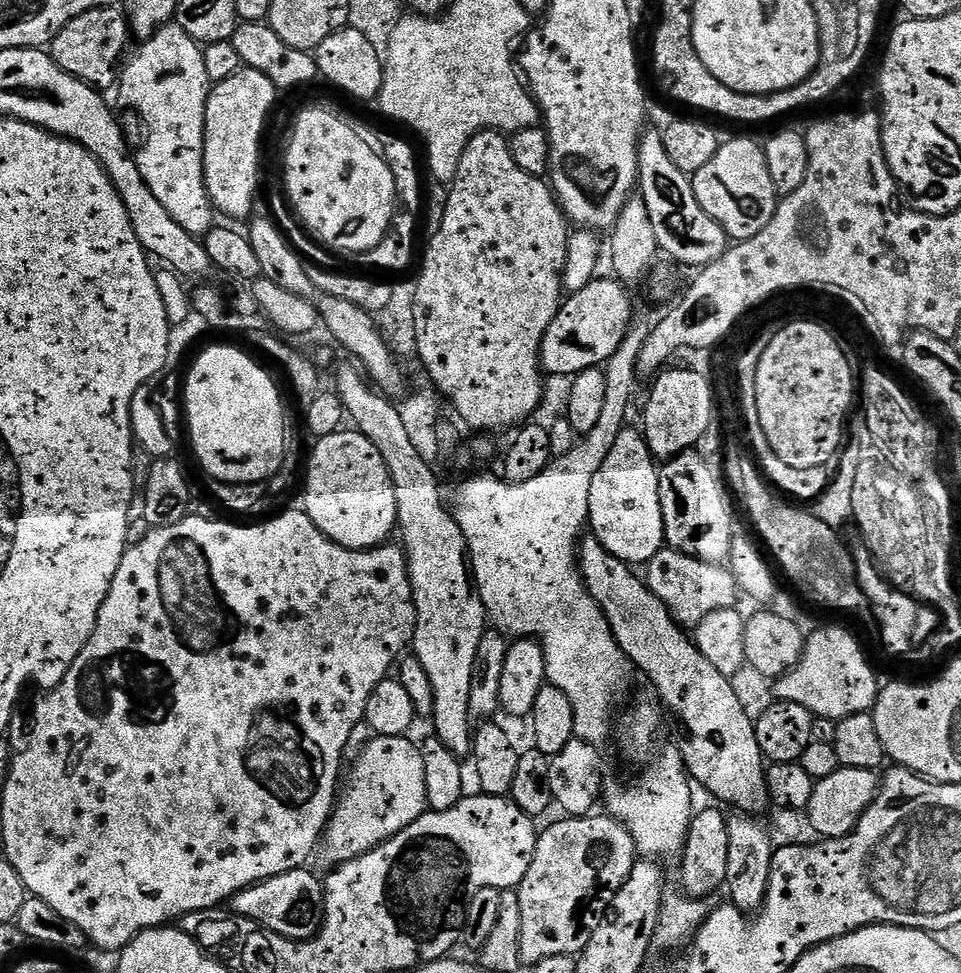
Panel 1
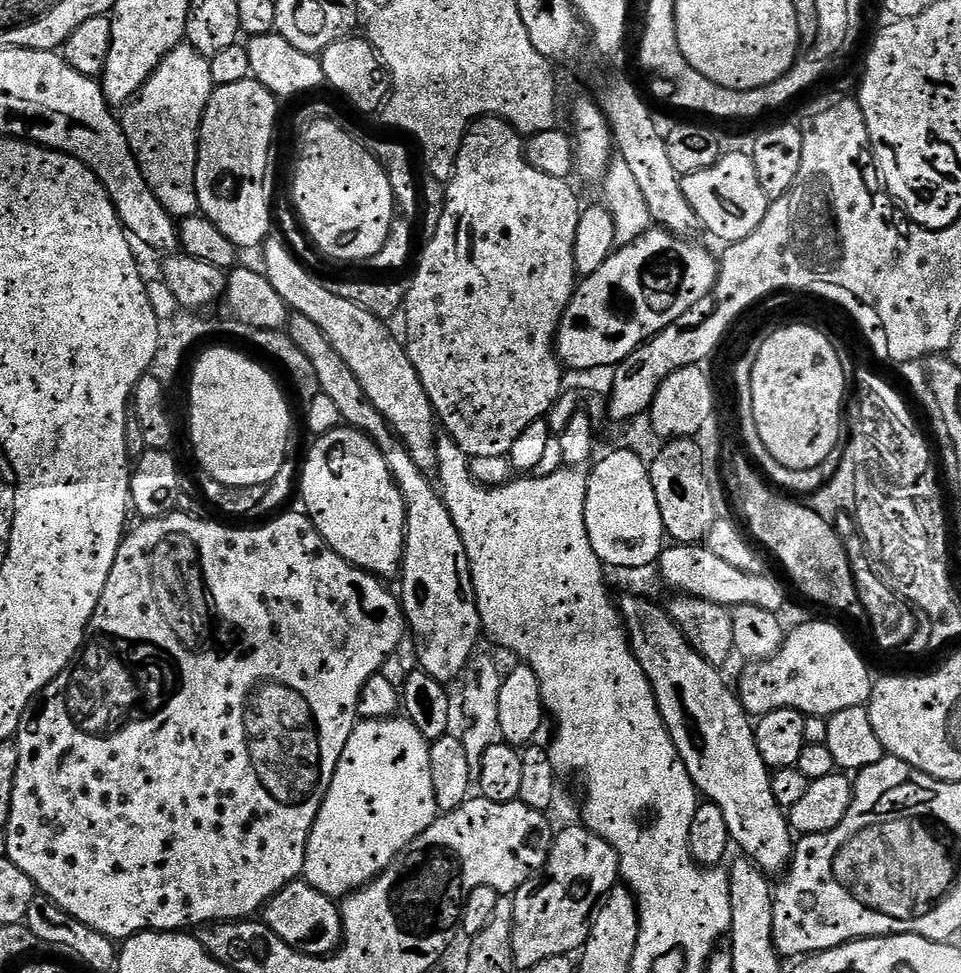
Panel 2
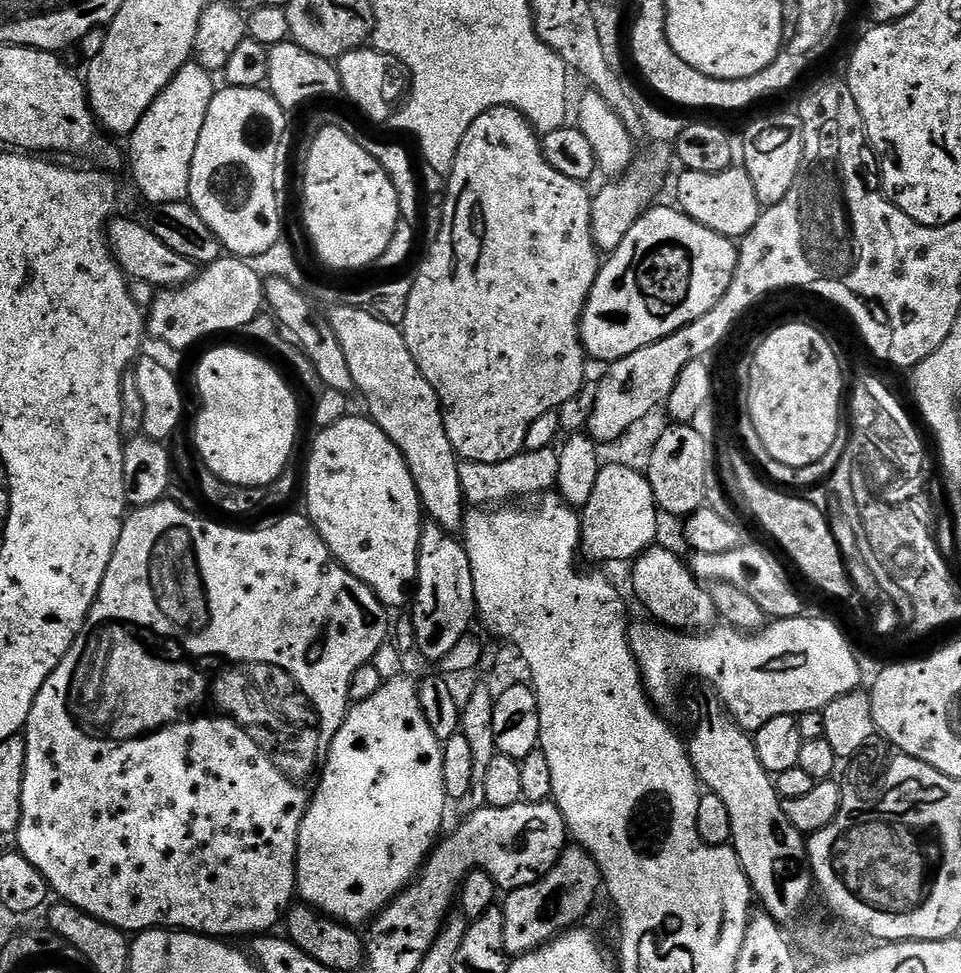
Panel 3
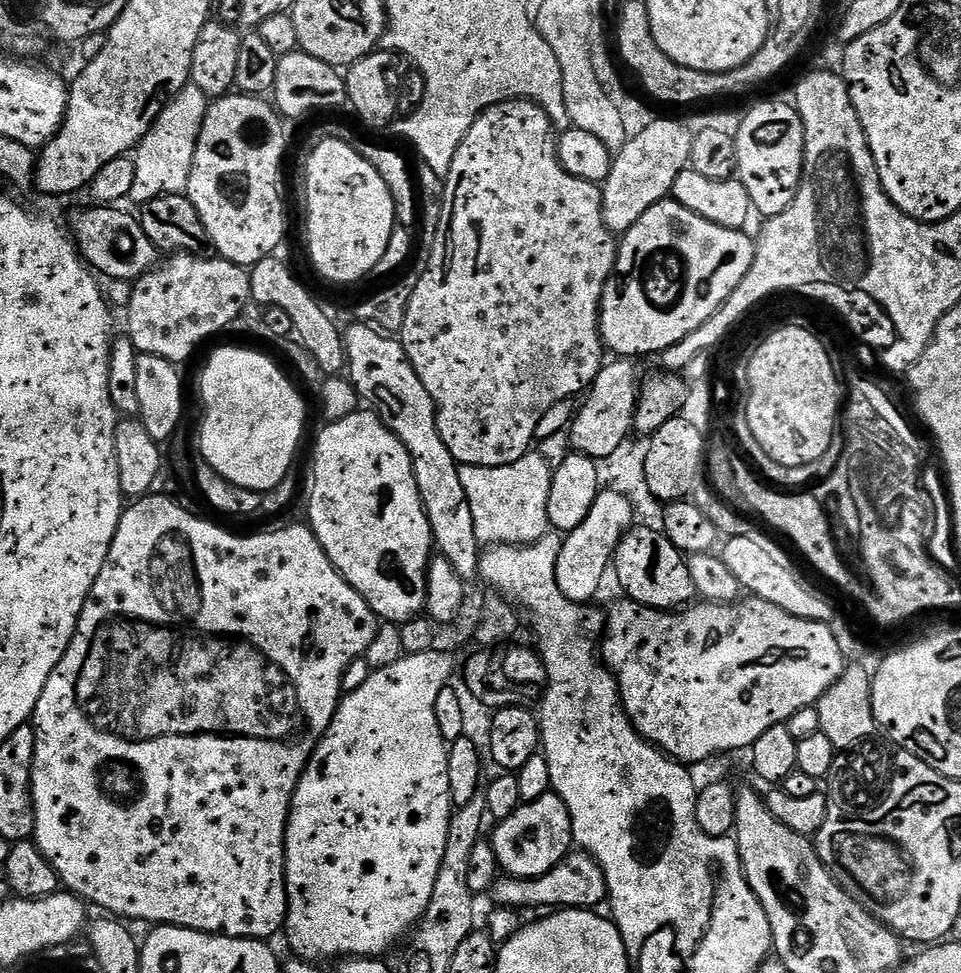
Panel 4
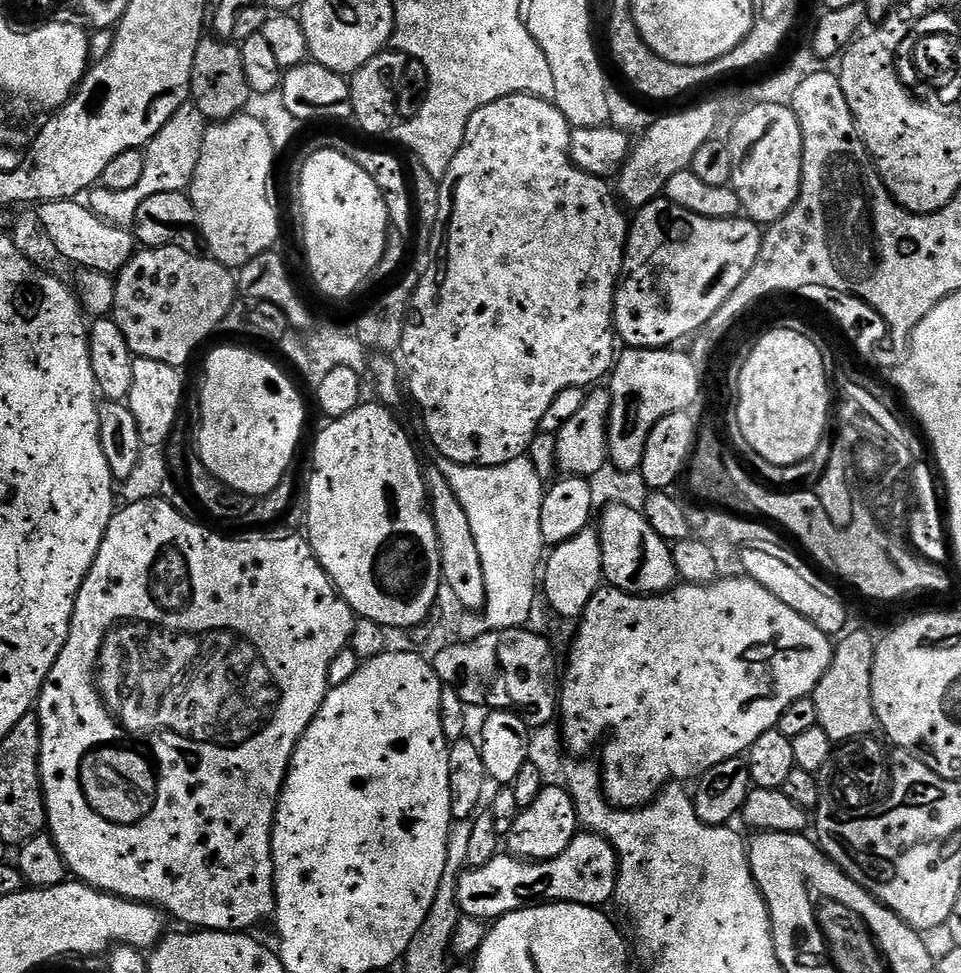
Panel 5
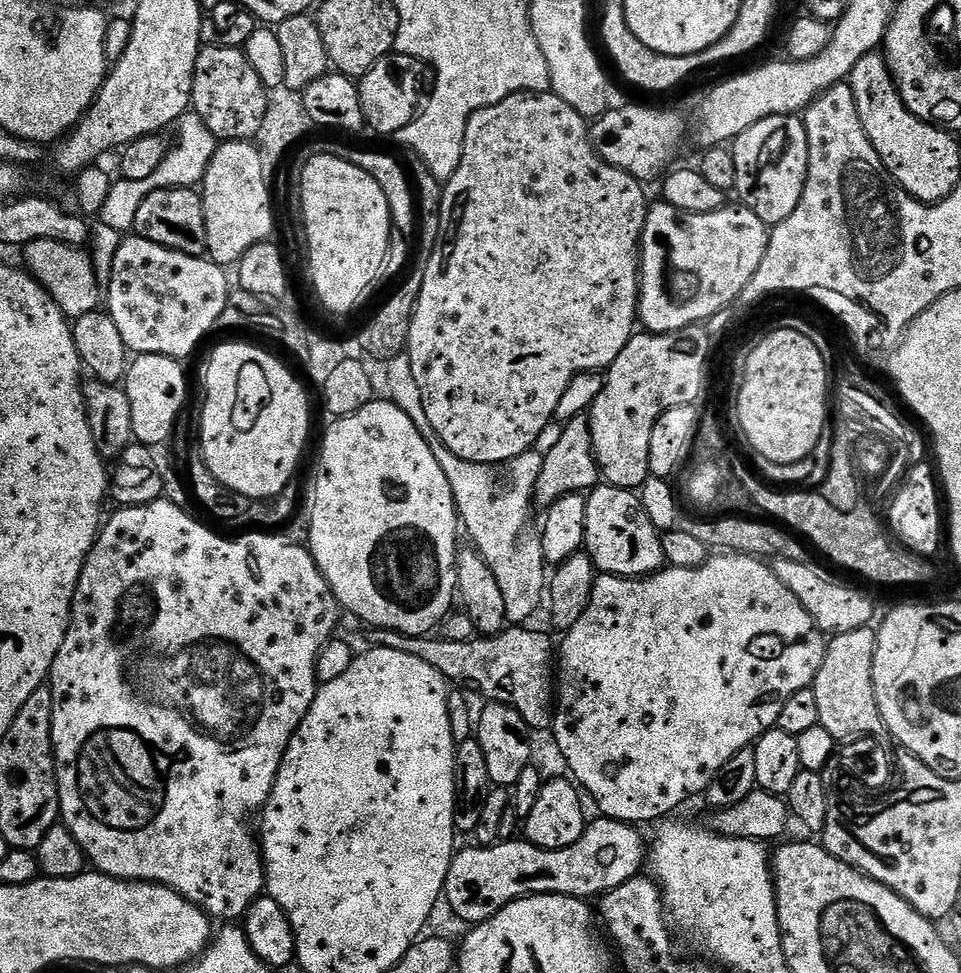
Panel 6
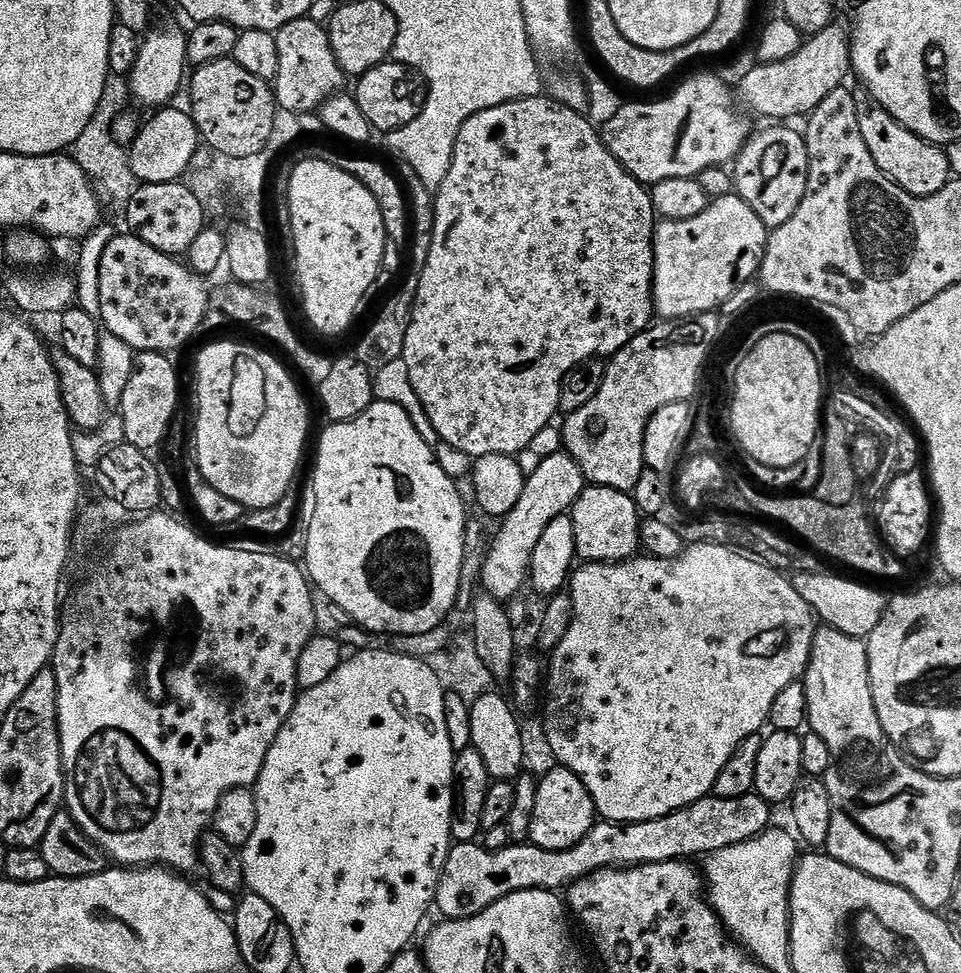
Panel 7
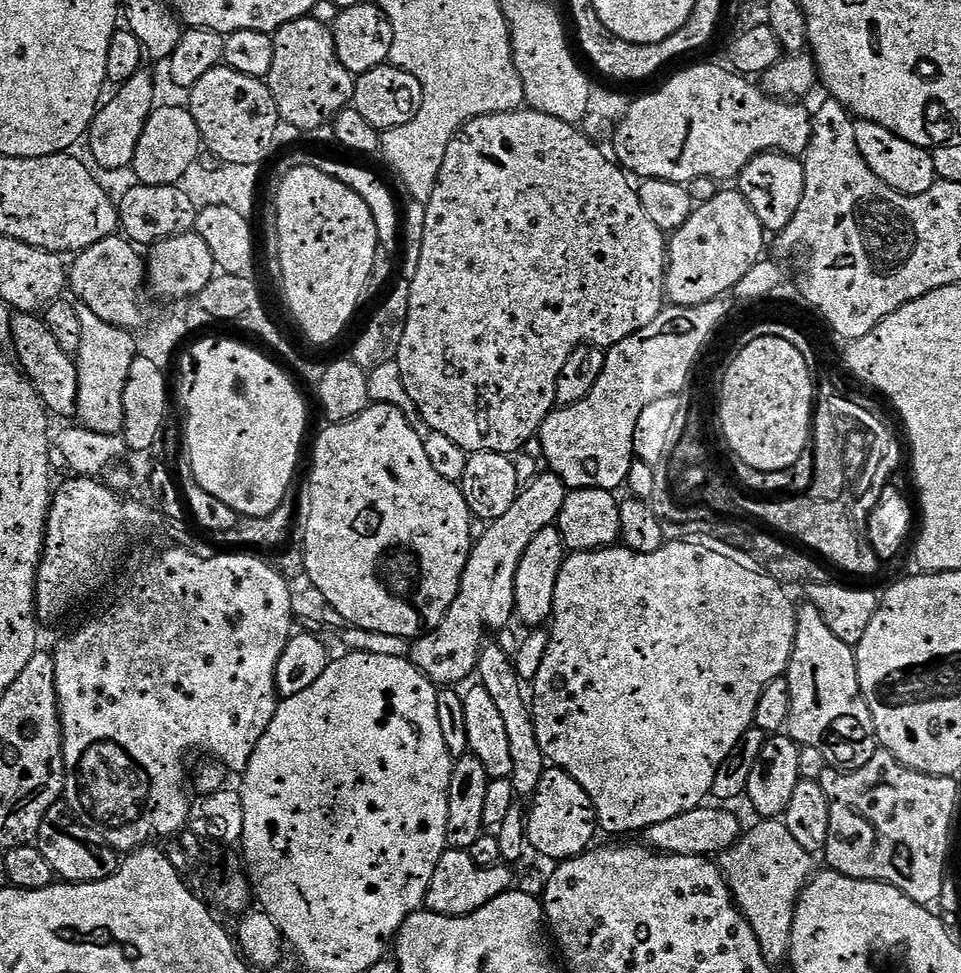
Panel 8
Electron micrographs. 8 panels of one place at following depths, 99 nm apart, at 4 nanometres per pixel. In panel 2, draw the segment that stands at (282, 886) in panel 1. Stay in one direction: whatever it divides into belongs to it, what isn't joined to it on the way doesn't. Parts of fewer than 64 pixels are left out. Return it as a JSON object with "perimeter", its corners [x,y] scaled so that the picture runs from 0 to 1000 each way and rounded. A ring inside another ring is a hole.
{"perimeter":[[[315,903],[305,904],[288,921],[284,921],[279,926],[273,934],[273,946],[279,951],[280,956],[289,960],[289,964],[293,964],[296,970],[301,970],[309,978],[317,978],[319,983],[342,982],[353,975],[358,964],[358,948],[351,926],[344,921],[338,921],[336,917],[326,913]]]}

